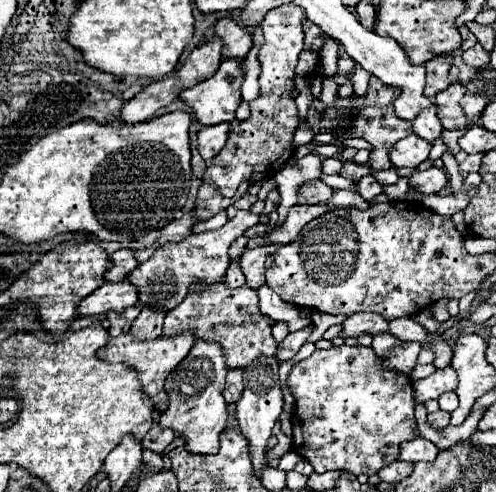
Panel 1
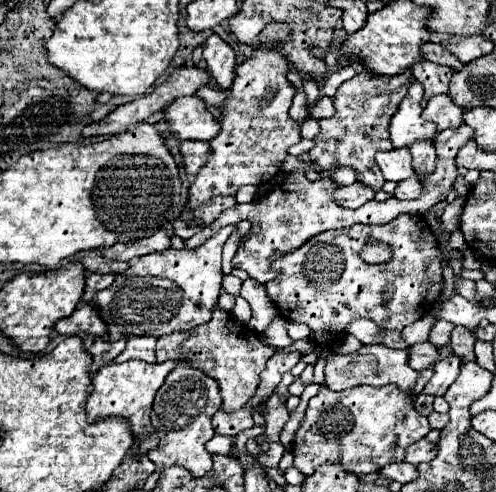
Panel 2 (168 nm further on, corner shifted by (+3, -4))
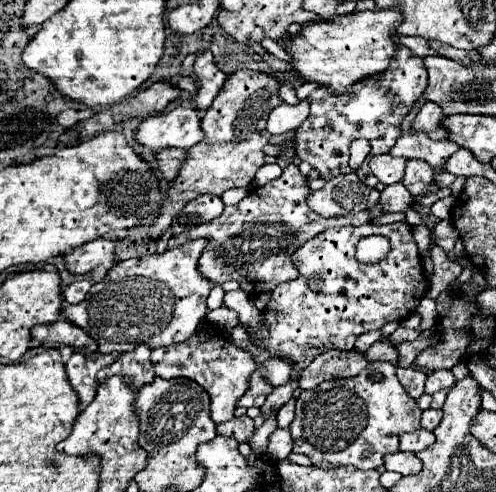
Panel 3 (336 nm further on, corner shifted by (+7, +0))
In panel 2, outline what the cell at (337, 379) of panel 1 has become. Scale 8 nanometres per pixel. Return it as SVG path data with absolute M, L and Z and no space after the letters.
M320 384L320 392L310 398L292 444L294 466L304 476L312 476L322 464L340 464L356 476L380 472L386 464L402 462L406 448L424 438L428 430L426 416L418 414L414 402L392 384L380 388L354 386L342 392L332 392Z

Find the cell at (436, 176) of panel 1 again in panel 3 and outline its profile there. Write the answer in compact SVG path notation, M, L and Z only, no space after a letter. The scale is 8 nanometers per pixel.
M402 182L386 186L380 192L382 212L406 212L410 202L412 202L412 196L408 196L408 190L404 190Z

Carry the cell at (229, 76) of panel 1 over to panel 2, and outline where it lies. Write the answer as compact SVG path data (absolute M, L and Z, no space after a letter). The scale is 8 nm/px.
M196 94L176 98L166 108L166 120L180 140L212 140L220 132L220 120L212 116L206 102Z

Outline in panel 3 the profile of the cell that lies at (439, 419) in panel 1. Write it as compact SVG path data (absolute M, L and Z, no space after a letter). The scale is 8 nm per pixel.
M428 408L422 412L422 420L420 420L420 426L424 430L434 430L442 420L442 410L434 410L434 408Z

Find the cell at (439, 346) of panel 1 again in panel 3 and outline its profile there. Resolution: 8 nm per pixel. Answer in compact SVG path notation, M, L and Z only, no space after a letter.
M378 340L376 344L372 344L366 352L366 358L372 362L372 360L384 360L384 362L390 362L390 364L396 364L398 360L398 352L394 346L390 346L386 340Z

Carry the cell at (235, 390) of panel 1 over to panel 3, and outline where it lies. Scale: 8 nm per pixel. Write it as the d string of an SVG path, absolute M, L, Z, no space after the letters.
M248 416L232 418L232 420L224 422L224 424L218 424L216 430L218 430L218 434L232 436L232 438L236 438L238 442L250 442L252 436L254 436L254 432L256 432L254 422L252 422L252 418L248 418Z

